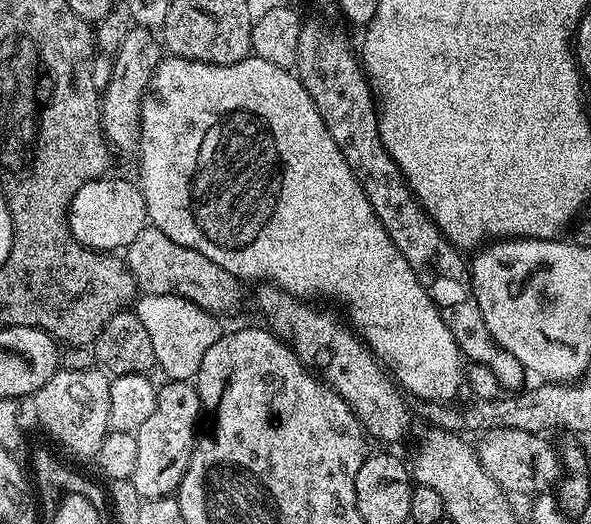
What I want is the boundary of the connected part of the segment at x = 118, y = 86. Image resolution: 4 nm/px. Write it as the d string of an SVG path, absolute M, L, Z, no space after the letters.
M137 25L126 33L126 41L122 41L122 45L117 49L113 58L110 83L98 99L100 125L104 131L104 138L117 152L118 150L135 152L138 147L140 102L144 100L144 92L148 89L152 74L156 72L156 66L162 61L161 44L157 36L155 39L152 35L155 34L149 28Z

